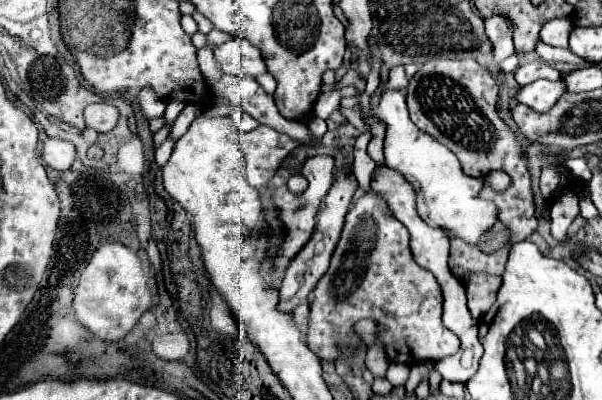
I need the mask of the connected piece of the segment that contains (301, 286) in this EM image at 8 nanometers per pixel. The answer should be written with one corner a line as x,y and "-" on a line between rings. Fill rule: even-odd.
338,173
338,179
336,183
330,187
324,203
324,211
318,215
316,219
316,233
312,235
312,239
306,243
306,247
292,259
292,263
288,265
286,269
286,275
278,287
278,295
280,295
280,301
278,301
278,309
280,311
286,311
286,313
294,313
294,309
300,305
300,303
308,303
308,297
310,293
314,291
318,279
322,279
322,275
328,271
328,265
330,265
330,255
334,253
334,247
338,245
338,239
340,239
340,231
344,227
344,215
348,213
350,209
350,201
352,201
352,195
356,191
356,179
354,175
344,175
344,173

